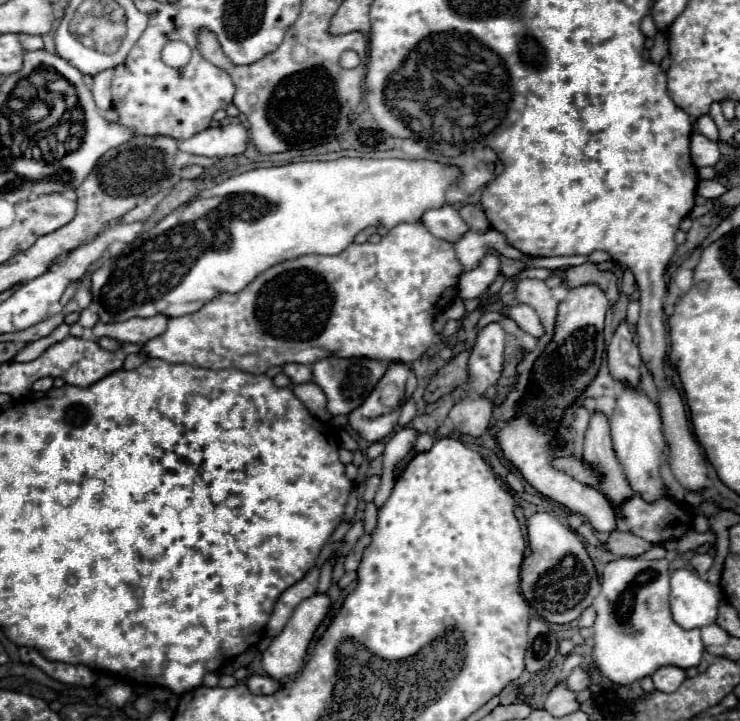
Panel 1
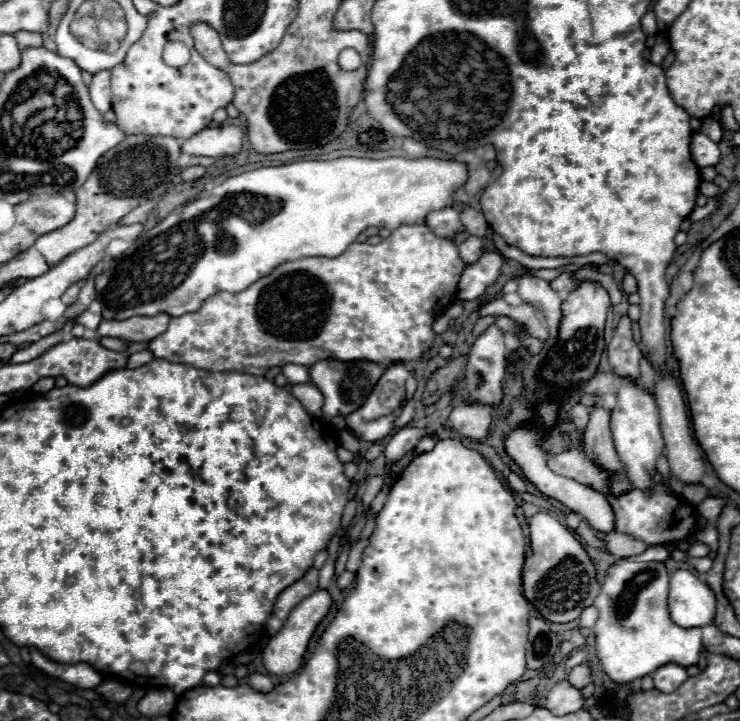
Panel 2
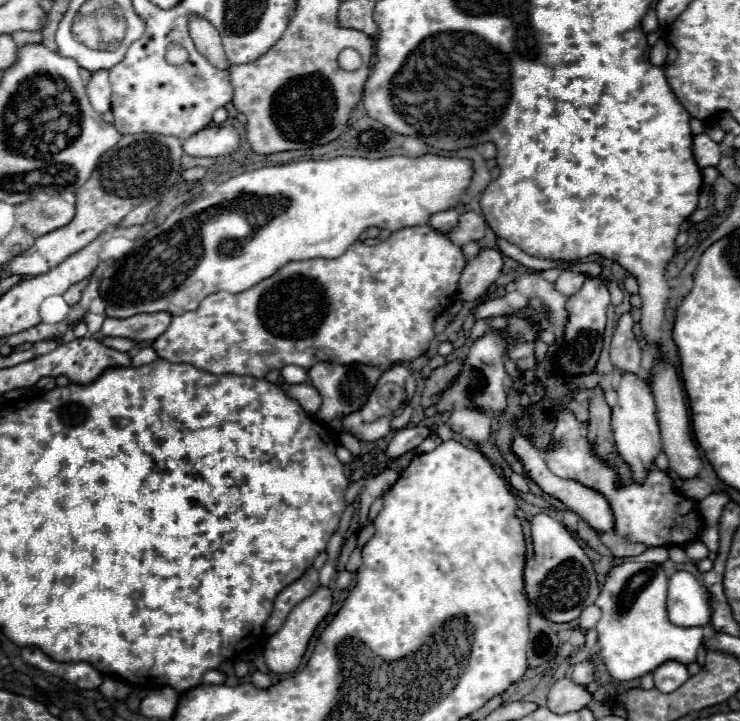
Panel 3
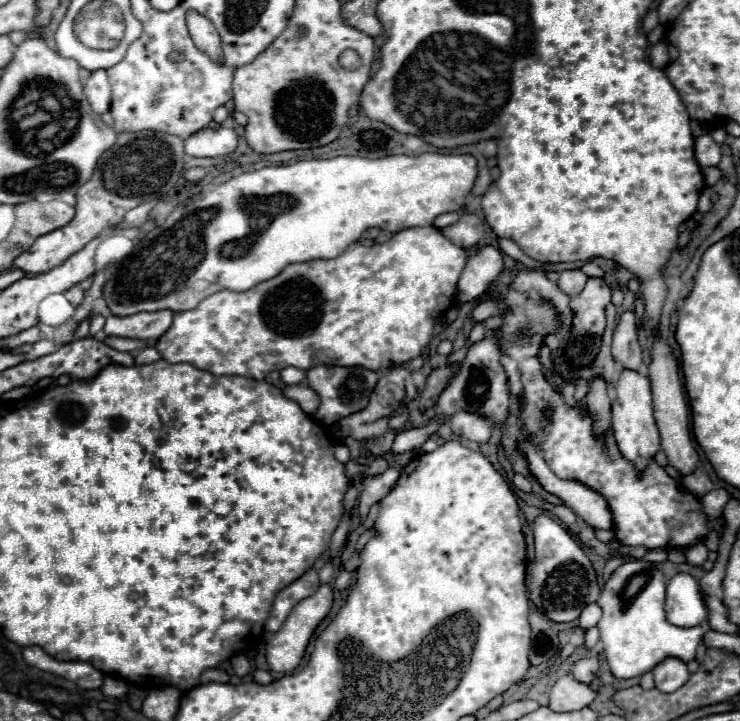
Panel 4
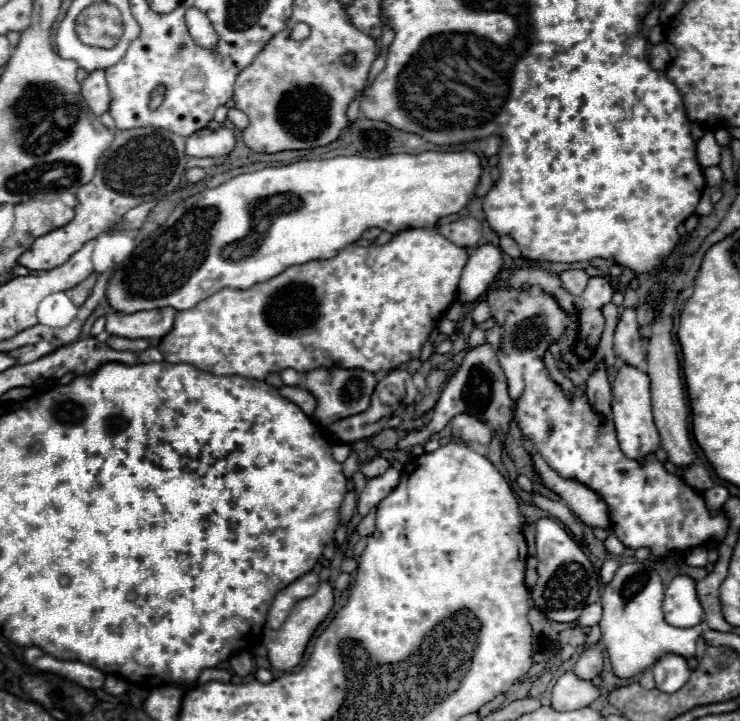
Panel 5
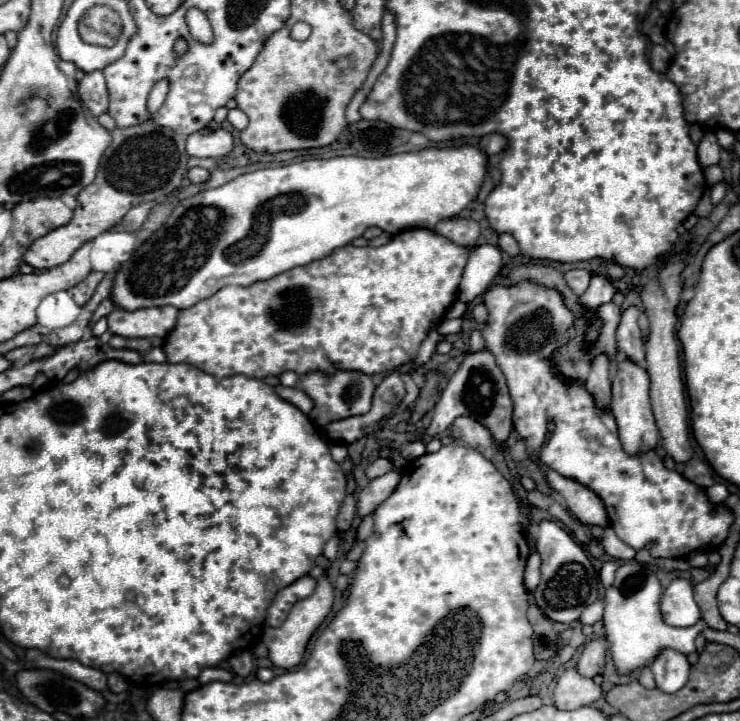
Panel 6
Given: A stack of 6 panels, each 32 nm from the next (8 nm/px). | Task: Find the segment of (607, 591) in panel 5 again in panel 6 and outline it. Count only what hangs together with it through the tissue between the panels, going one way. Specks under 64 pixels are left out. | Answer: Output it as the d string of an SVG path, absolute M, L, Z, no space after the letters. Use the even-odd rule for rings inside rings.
M632 562L616 570L614 584L604 594L604 634L610 642L610 652L620 674L630 674L632 670L646 666L664 648L674 648L682 654L690 654L694 650L696 636L706 628L703 619L686 630L666 626L660 614L660 596L662 586L648 566Z

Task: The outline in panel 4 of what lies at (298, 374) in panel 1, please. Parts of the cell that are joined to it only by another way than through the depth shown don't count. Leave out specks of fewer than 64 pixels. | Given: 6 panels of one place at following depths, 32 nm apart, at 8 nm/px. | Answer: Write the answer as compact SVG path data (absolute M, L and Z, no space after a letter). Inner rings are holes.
M288 366L288 368L284 368L284 370L280 372L280 376L282 376L282 382L290 386L290 384L300 384L300 382L304 382L306 372L304 372L304 370L298 370L298 368Z

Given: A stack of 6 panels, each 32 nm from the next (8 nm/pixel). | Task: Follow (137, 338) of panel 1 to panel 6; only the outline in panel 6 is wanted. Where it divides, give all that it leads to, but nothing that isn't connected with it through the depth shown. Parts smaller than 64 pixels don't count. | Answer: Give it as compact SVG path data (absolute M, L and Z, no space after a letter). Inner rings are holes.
M152 306L152 310L114 310L108 316L108 330L126 338L168 336L176 326L178 312L174 306Z

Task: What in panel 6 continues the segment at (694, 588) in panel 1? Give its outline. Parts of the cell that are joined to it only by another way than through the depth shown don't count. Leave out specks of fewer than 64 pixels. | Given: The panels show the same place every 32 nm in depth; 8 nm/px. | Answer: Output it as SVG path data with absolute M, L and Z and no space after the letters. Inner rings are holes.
M676 578L662 594L660 600L662 618L668 626L694 626L700 620L700 608L692 596L692 584L684 578Z

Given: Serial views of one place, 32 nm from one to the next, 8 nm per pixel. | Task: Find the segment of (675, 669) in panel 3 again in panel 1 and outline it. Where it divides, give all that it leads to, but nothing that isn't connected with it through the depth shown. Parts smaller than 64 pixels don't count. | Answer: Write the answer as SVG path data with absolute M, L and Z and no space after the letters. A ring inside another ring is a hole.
M664 666L652 674L654 688L660 692L672 692L686 680L686 670L678 666Z

